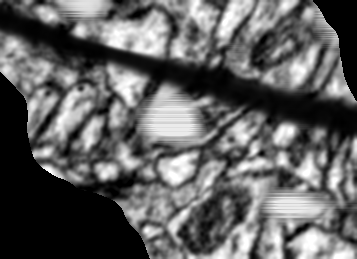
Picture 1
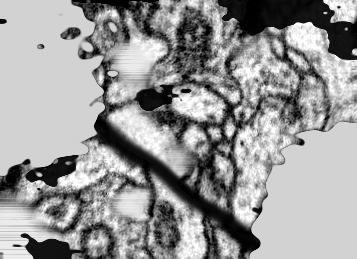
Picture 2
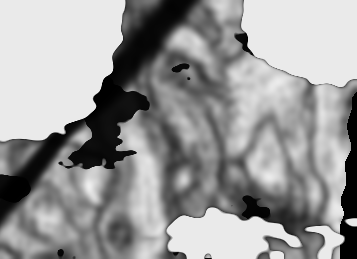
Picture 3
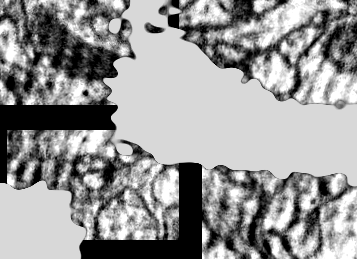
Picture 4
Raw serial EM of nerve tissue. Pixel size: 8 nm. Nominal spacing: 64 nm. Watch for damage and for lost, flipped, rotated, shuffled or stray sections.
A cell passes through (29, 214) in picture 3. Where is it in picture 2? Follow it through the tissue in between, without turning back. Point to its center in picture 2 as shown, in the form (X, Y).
(98, 244)

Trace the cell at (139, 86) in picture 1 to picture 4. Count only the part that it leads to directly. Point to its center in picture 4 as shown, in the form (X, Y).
(336, 73)

